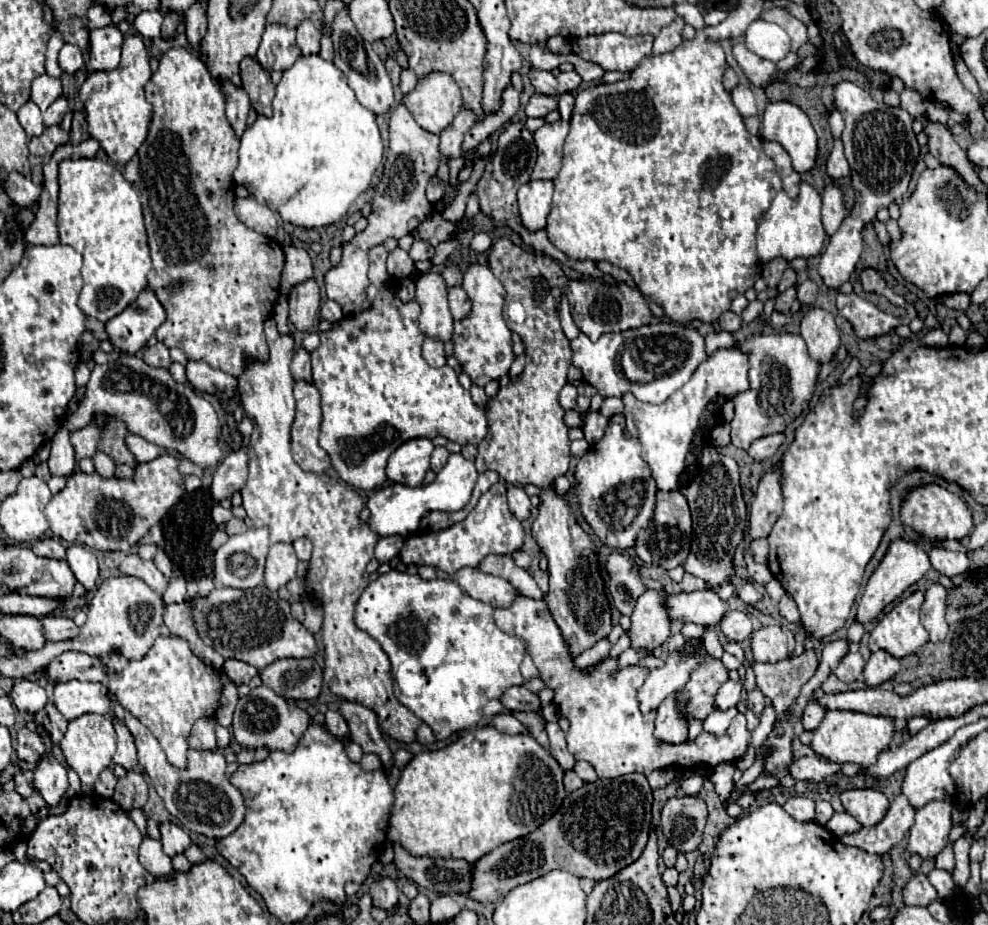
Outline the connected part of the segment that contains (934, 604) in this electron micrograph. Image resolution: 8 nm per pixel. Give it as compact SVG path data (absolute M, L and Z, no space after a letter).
M939 582L931 584L925 592L925 602L921 606L921 624L929 632L931 642L941 642L947 636L945 598L947 592Z

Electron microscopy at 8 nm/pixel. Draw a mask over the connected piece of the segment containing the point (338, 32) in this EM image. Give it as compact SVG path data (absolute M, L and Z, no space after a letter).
M347 8L343 12L339 12L339 16L333 20L331 38L333 38L333 46L335 46L335 66L347 74L349 86L355 90L357 100L377 116L389 112L393 106L393 84L389 80L385 64L371 50L371 46L359 36L355 24L351 22L351 18L347 14Z

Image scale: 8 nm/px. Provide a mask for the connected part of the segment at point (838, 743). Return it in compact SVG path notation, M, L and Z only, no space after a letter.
M827 710L825 720L821 720L819 728L813 732L811 748L815 750L817 756L823 756L831 762L837 762L837 764L853 762L853 764L867 768L867 766L875 764L877 754L881 750L889 748L893 734L895 734L893 720L889 720L885 716L869 716L869 714L847 712L847 710L837 710L837 712Z

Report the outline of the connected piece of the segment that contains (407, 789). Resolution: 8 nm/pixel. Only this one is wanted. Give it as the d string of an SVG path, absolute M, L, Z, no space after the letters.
M491 726L465 732L457 742L413 756L395 786L395 804L389 818L387 838L403 846L411 856L465 858L477 862L495 846L527 836L549 820L565 798L563 770L531 734L503 734Z

